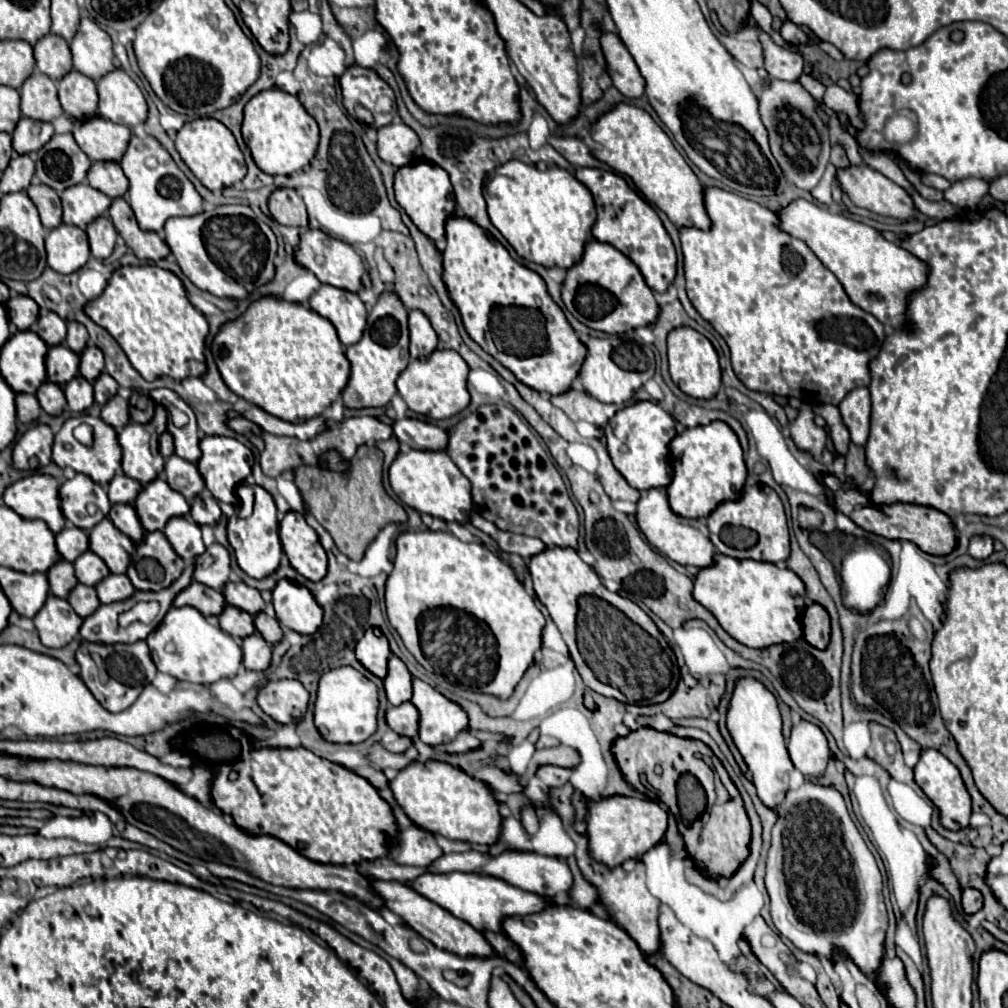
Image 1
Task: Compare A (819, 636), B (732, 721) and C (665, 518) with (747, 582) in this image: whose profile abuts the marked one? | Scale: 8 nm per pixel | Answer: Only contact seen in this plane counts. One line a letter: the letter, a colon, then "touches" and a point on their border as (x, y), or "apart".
A: touches (801, 620)
B: apart
C: touches (710, 565)

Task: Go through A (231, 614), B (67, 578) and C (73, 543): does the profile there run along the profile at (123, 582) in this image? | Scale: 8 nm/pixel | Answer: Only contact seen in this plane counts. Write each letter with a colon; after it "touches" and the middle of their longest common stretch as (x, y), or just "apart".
A: apart
B: apart
C: apart

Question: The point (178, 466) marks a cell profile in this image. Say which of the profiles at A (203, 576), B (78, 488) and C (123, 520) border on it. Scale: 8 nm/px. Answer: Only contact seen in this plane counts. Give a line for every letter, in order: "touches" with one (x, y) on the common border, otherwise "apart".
A: apart
B: apart
C: apart

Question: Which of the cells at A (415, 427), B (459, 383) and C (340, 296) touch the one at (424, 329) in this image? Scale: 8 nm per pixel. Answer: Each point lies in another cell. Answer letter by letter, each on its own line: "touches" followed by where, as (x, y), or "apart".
A: apart
B: touches (426, 355)
C: apart

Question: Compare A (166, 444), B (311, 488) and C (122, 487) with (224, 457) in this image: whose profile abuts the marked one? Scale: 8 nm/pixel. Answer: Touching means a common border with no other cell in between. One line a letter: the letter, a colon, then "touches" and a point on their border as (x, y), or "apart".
A: apart
B: apart
C: apart

